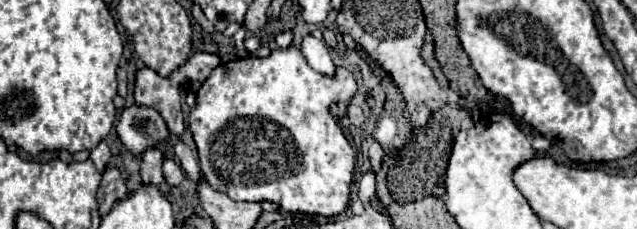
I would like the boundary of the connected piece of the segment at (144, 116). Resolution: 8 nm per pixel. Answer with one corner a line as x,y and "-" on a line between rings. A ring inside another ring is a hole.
139,104
121,110
115,130
123,146
133,156
139,156
149,148
157,148
165,144
171,134
165,120
155,108
139,106

